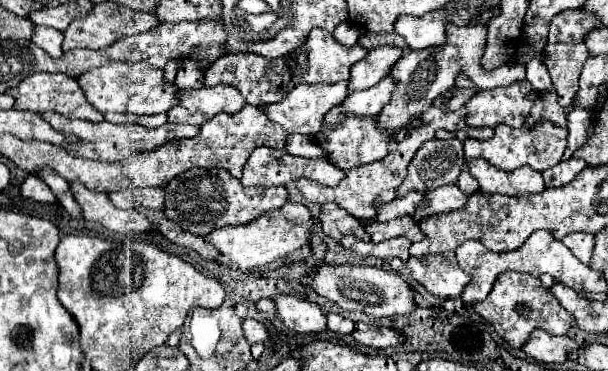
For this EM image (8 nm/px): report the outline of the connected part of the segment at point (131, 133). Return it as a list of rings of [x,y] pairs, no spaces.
[[[40,114],[42,118],[46,118],[48,124],[52,124],[52,128],[60,130],[60,132],[70,132],[74,136],[78,136],[80,142],[76,144],[64,144],[62,148],[68,150],[70,154],[76,156],[86,156],[86,158],[94,158],[94,160],[102,160],[102,162],[114,162],[120,158],[126,158],[130,154],[138,154],[138,152],[148,152],[154,148],[160,148],[166,142],[172,140],[180,140],[180,138],[194,138],[200,132],[200,126],[182,126],[182,124],[164,124],[160,128],[144,128],[140,124],[112,124],[112,122],[86,122],[86,120],[72,120],[66,118],[62,114]]]

